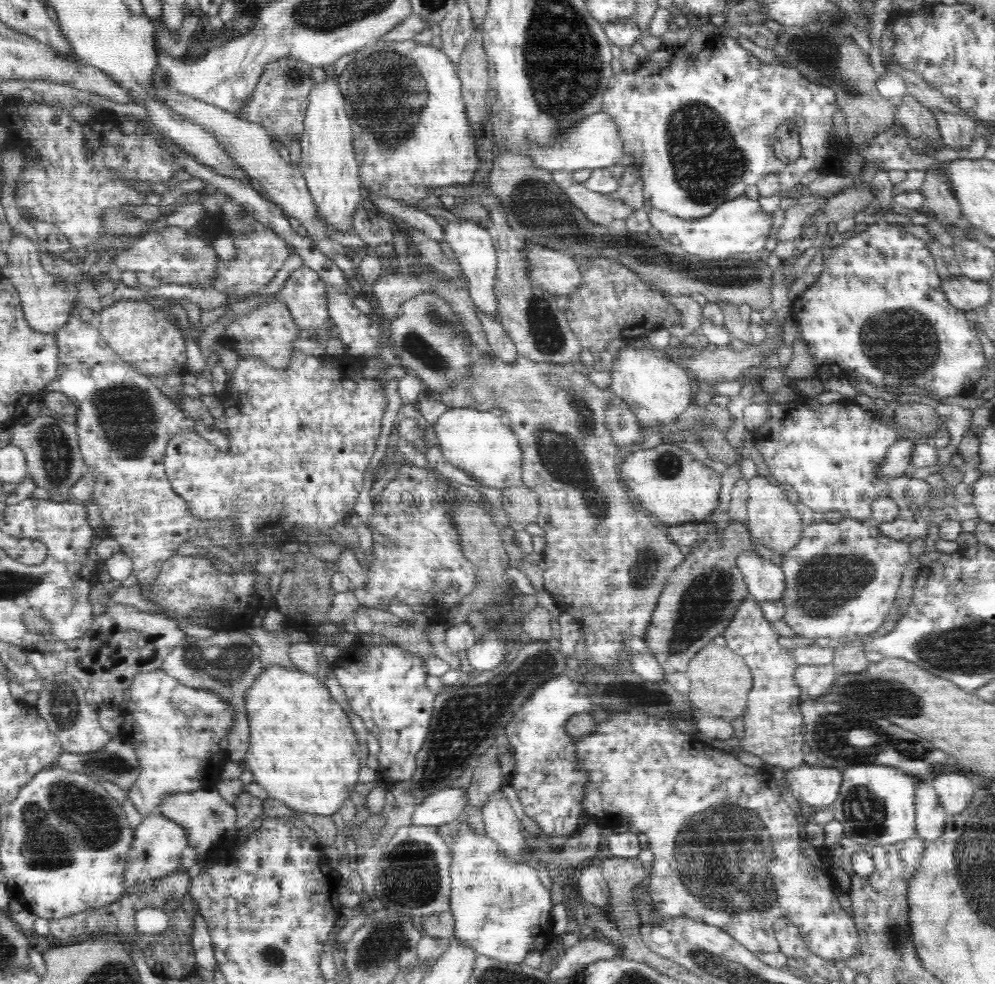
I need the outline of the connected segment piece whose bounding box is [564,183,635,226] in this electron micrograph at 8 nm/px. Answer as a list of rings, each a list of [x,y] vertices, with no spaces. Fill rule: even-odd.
[[[574,183],[567,188],[565,194],[587,219],[600,226],[609,226],[616,218],[626,219],[635,209],[626,202],[615,198],[615,194],[600,194],[586,189],[583,184]]]

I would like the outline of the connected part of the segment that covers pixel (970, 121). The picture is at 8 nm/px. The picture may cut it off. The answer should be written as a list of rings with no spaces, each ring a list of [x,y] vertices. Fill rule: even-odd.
[[[932,111],[938,122],[938,131],[942,136],[944,146],[955,150],[970,148],[976,139],[976,127],[979,121],[972,117],[950,112]]]

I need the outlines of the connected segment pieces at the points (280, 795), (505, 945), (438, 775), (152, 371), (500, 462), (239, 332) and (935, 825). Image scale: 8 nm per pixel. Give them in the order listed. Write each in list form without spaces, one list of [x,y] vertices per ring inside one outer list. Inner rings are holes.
[[[274,665],[264,668],[256,676],[244,702],[250,726],[249,749],[244,762],[255,781],[264,787],[270,798],[284,802],[295,812],[318,816],[331,816],[338,812],[358,784],[361,749],[347,714],[332,698],[328,687],[312,673]]]
[[[456,819],[457,834],[447,843],[451,852],[452,937],[477,955],[505,963],[522,963],[528,952],[543,953],[550,946],[552,901],[528,860],[514,860],[500,851],[488,835],[472,833],[467,821]]]
[[[523,640],[522,650],[516,658],[509,658],[498,670],[500,676],[484,684],[470,686],[460,684],[443,685],[433,702],[432,722],[422,748],[417,754],[417,768],[410,778],[410,791],[418,798],[418,792],[434,792],[449,787],[466,768],[476,766],[479,758],[492,747],[498,733],[515,712],[529,699],[537,686],[558,676],[566,668],[566,656],[552,650],[548,640]]]
[[[120,299],[101,310],[98,329],[108,346],[134,371],[151,377],[156,387],[164,388],[166,376],[171,372],[184,373],[187,364],[186,349],[180,329],[167,318],[167,306],[156,309],[146,300]]]
[[[472,407],[449,408],[433,424],[436,444],[444,458],[482,486],[510,488],[523,484],[522,451],[517,434],[496,412]]]
[[[277,300],[250,310],[250,314],[236,316],[236,320],[228,328],[222,330],[218,343],[236,351],[240,357],[258,357],[280,370],[288,368],[292,358],[292,349],[294,349],[294,340],[299,338],[300,330],[290,309]]]
[[[919,780],[915,790],[917,836],[926,842],[938,838],[945,829],[946,814],[931,780]]]

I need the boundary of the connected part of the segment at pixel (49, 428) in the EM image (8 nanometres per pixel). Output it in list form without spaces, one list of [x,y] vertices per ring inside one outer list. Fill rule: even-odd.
[[[41,412],[27,425],[16,424],[9,442],[24,451],[30,477],[37,487],[48,491],[48,500],[52,502],[68,502],[70,488],[89,470],[80,452],[77,428],[72,419]]]

